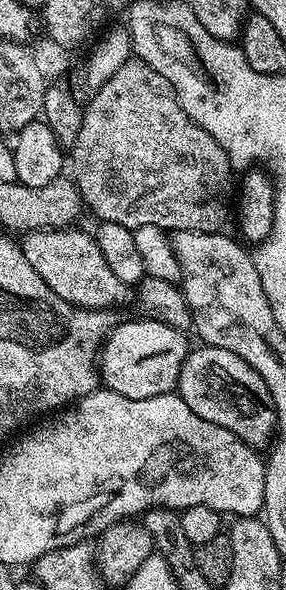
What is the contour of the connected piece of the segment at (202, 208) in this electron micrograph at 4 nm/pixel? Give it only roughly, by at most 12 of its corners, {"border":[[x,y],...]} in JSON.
{"border":[[130,58],[83,108],[97,220],[215,231],[234,168]]}

